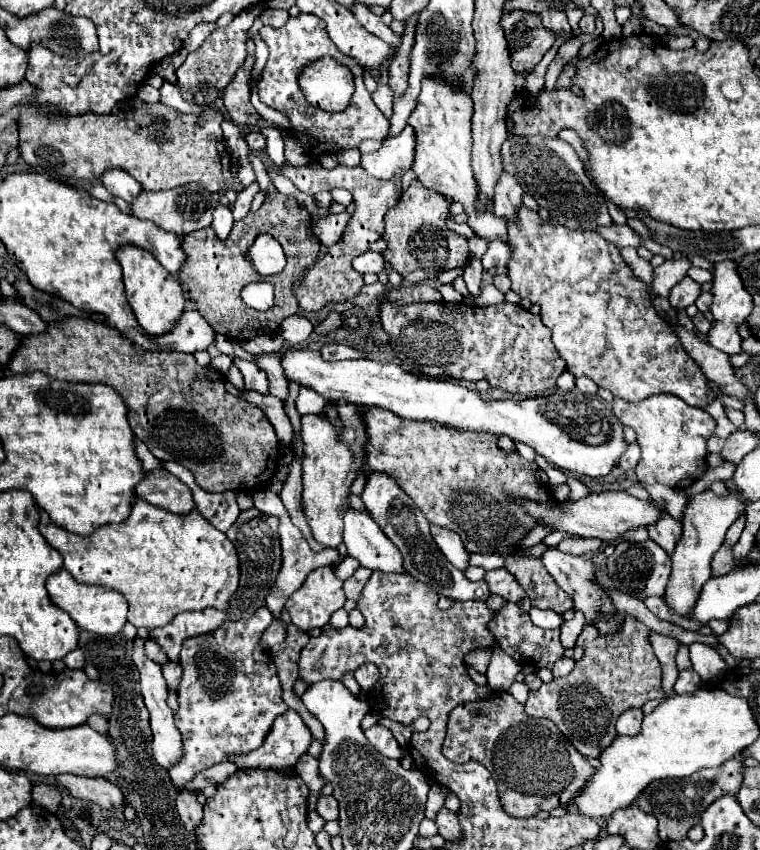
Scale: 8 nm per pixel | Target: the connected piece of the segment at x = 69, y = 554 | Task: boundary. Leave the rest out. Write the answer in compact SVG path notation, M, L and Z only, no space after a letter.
M137 499L125 523L97 529L91 537L75 537L75 533L59 529L43 511L39 529L47 543L63 555L65 569L75 581L97 583L125 595L129 603L127 621L137 629L163 627L183 611L209 607L227 611L231 595L239 589L235 547L199 511L177 515Z

